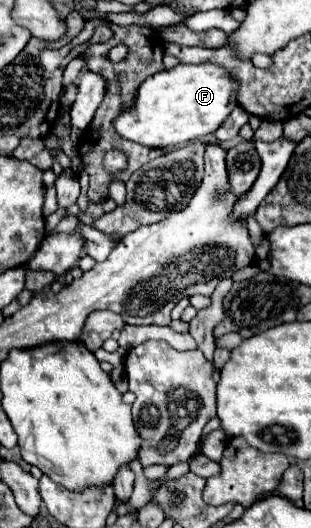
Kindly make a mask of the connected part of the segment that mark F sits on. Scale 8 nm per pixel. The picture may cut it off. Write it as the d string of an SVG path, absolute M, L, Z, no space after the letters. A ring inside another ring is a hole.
M177 64L171 70L157 72L141 82L133 104L123 108L113 120L121 138L149 148L175 148L215 132L233 110L237 82L223 68L213 64Z

